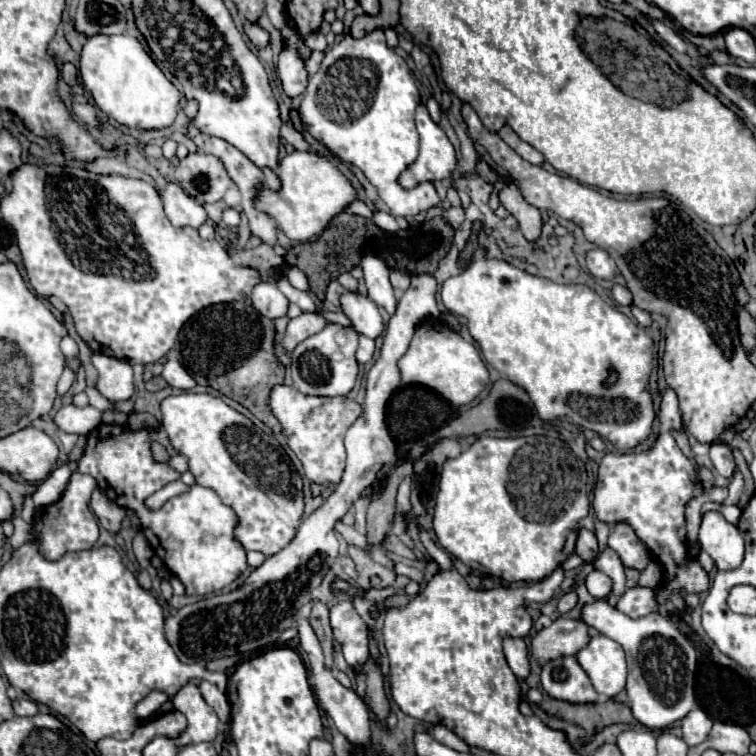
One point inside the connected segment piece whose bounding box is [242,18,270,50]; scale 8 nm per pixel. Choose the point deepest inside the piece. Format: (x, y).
(259, 36)

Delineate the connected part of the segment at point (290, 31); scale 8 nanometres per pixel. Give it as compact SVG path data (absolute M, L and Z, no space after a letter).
M286 24L280 32L282 32L282 52L278 56L276 72L282 80L284 92L290 98L302 96L308 86L308 70L306 70L306 60L298 50L300 36L290 24Z

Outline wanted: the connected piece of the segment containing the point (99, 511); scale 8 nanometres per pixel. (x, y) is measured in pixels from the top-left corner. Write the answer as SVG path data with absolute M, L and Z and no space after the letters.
M94 490L92 500L90 500L90 508L96 514L96 518L98 518L102 528L106 528L110 534L120 532L120 524L122 524L124 516L126 516L124 508L120 508L114 502L110 502L100 490Z

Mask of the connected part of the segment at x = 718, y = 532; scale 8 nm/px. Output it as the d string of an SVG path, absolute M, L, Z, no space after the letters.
M710 510L702 516L698 542L706 550L718 570L738 568L744 560L744 540L734 524L730 524L718 510Z

